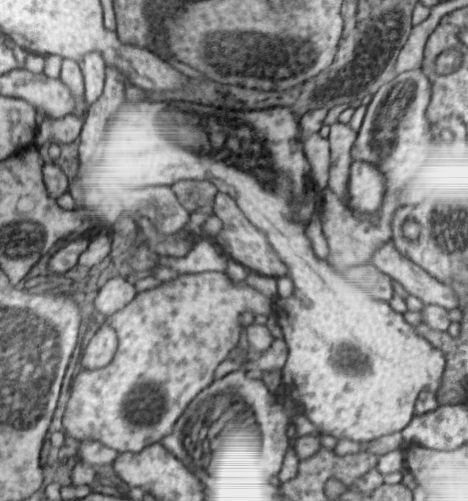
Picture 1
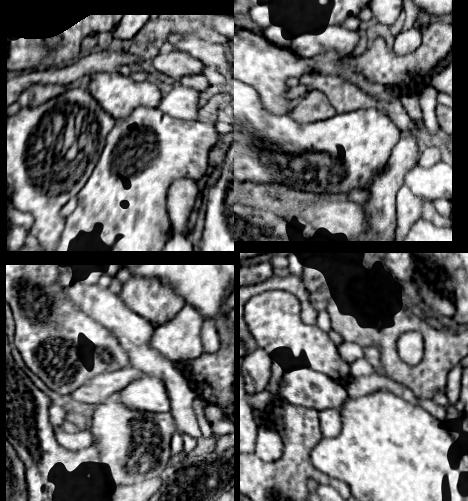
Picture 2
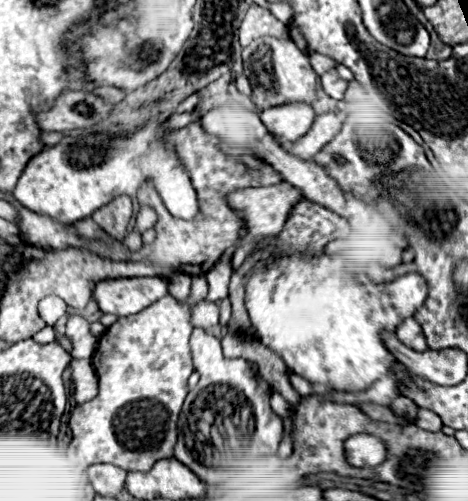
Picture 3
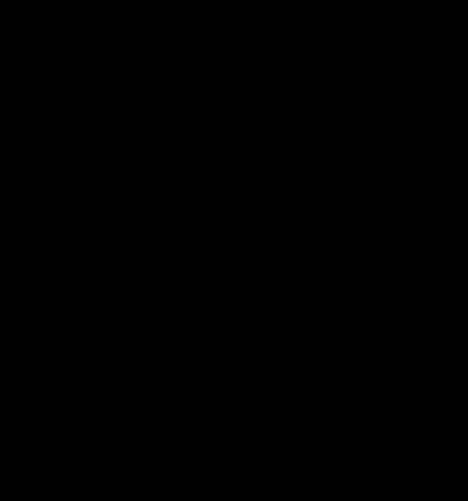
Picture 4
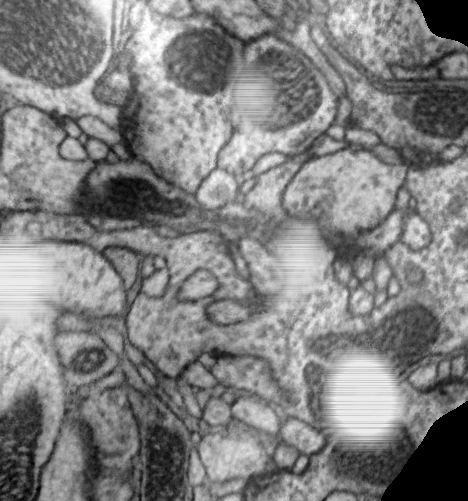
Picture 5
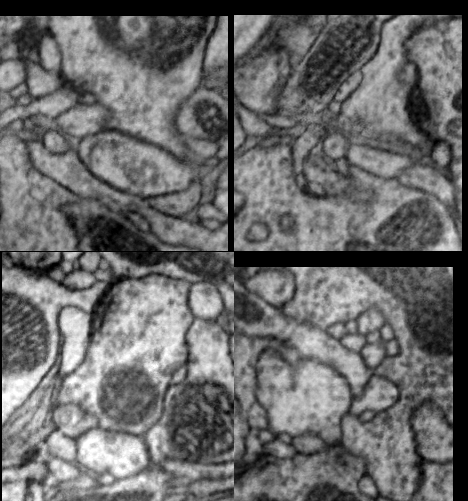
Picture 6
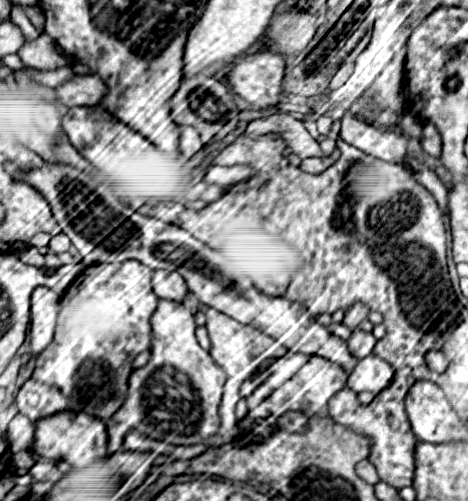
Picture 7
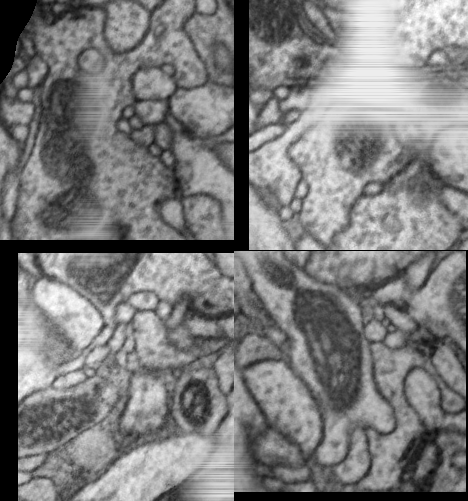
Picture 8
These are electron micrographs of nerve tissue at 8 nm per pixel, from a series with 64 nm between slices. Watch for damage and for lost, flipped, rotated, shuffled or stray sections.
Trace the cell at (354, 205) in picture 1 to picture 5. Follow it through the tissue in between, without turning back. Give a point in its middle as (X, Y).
(257, 412)

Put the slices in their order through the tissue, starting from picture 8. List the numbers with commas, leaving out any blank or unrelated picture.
8, 7, 6, 5, 3, 2, 1

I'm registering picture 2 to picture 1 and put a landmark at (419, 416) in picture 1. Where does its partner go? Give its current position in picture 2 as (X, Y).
(332, 402)

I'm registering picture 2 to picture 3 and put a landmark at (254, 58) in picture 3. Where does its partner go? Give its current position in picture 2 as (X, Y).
(153, 463)

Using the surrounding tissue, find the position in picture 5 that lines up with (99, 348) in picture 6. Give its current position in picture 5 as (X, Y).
(147, 83)

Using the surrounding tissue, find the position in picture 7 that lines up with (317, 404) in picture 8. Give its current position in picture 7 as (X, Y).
(78, 155)

